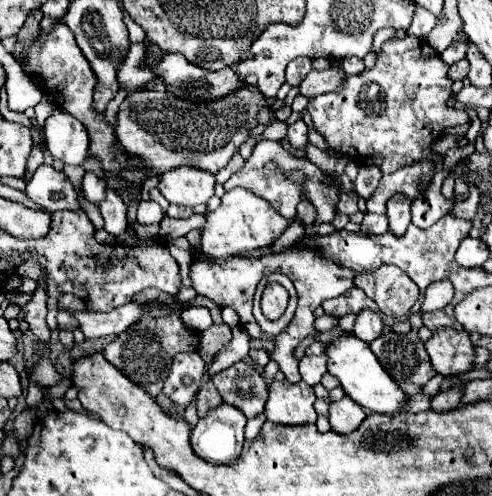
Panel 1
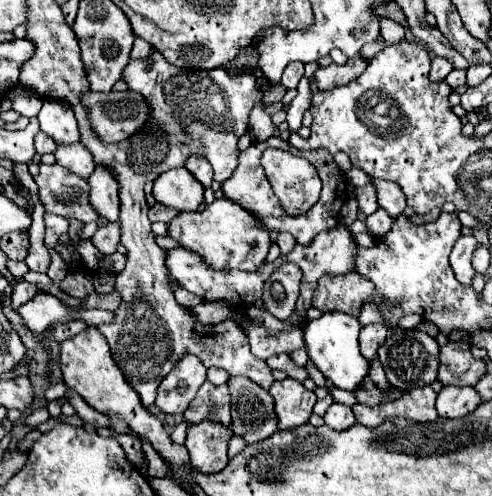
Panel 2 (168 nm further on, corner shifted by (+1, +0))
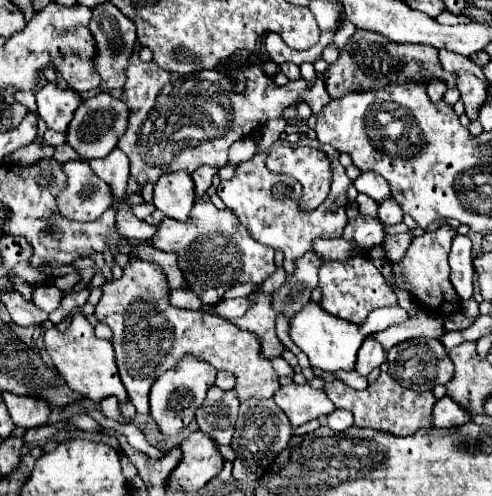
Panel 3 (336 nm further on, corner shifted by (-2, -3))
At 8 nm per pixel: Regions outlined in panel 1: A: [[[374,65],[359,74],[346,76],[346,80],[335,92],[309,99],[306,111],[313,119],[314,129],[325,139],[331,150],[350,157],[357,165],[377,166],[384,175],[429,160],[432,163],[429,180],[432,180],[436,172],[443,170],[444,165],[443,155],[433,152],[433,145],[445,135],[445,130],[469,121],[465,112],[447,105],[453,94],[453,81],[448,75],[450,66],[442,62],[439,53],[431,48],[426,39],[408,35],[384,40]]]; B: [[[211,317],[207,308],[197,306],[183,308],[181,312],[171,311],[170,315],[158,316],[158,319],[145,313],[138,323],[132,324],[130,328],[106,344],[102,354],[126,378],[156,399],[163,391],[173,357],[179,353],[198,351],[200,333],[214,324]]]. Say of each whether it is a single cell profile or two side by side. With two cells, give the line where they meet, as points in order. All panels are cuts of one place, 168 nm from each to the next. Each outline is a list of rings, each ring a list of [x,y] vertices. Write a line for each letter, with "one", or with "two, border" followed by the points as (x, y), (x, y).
A: one
B: two, border (181, 312), (180, 319), (186, 326), (200, 332)

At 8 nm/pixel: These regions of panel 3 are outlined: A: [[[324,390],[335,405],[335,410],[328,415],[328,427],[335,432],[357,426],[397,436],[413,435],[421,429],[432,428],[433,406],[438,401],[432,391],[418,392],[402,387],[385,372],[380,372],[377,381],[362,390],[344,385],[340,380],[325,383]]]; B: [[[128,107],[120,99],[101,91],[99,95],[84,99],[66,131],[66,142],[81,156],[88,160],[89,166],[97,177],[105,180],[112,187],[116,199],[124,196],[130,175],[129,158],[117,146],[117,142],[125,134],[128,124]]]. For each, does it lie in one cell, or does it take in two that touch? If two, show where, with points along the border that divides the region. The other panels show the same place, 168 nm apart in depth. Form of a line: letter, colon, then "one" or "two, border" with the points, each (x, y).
A: two, border (335, 408), (348, 410), (352, 414), (354, 425)
B: two, border (115, 145), (105, 156), (94, 157), (88, 160)

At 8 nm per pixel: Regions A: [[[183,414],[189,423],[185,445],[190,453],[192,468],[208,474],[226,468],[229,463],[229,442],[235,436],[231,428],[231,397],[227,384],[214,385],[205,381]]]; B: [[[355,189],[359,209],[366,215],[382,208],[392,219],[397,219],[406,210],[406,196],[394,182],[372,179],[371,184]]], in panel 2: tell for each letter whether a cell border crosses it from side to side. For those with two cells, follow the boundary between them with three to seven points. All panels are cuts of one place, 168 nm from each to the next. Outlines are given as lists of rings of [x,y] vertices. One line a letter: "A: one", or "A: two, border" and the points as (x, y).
A: two, border (189, 424), (204, 419), (211, 419), (230, 425)
B: two, border (371, 184), (376, 188), (379, 207)

